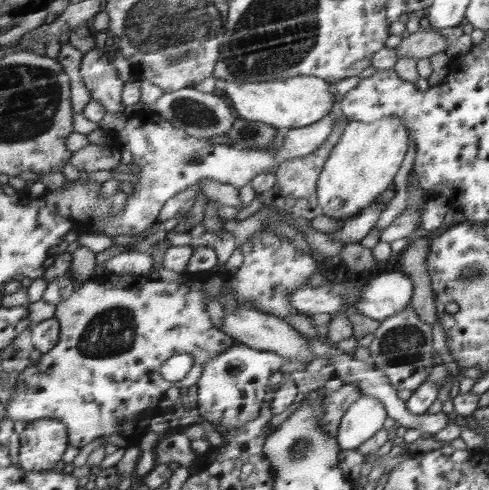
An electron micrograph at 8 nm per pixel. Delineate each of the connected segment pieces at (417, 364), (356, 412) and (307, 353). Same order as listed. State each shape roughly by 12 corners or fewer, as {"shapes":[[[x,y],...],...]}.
{"shapes":[[[410,304],[382,320],[371,364],[397,391],[417,389],[437,356]],[[366,394],[341,418],[336,439],[354,450],[386,420],[385,403]],[[245,305],[225,313],[223,331],[290,362],[315,356],[285,319]]]}

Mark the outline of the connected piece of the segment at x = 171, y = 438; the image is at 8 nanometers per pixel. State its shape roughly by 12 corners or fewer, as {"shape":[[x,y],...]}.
{"shape":[[185,433],[167,434],[156,449],[157,465],[203,465]]}

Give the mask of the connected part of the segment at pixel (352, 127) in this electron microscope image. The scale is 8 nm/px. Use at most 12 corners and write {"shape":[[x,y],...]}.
{"shape":[[398,116],[349,120],[317,180],[323,214],[374,204],[398,174]]}

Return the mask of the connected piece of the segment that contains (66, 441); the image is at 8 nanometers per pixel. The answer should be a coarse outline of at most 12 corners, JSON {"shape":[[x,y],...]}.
{"shape":[[56,418],[29,422],[20,438],[27,472],[59,469],[71,445]]}

